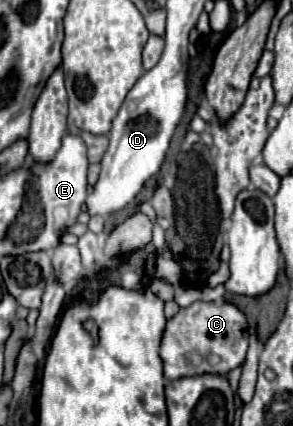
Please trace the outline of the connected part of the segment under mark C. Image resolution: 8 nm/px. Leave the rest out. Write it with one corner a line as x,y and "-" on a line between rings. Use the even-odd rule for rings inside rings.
194,302
188,308
180,308
180,312
172,320
168,320
160,346
160,356
164,360
164,376
168,380
178,380
184,376
200,374
226,376
230,370
238,368
244,362
246,350
248,350
246,318
234,304

